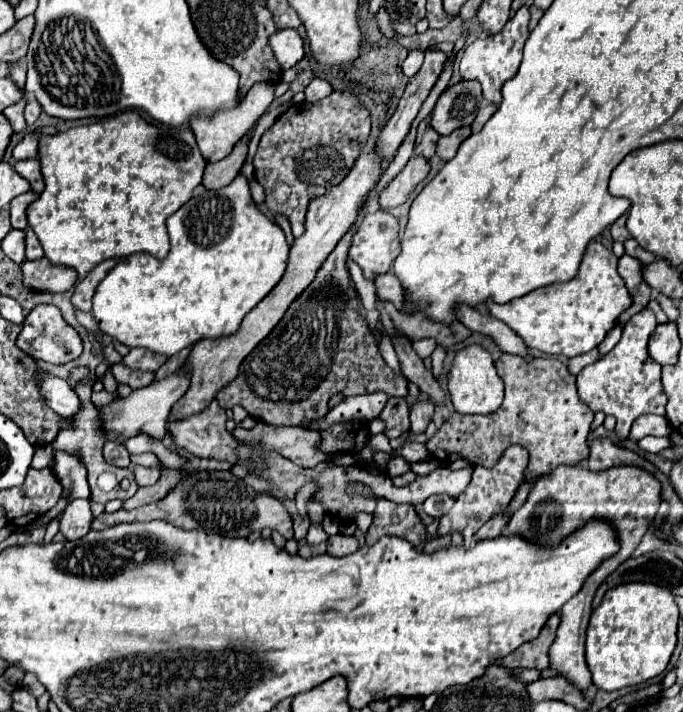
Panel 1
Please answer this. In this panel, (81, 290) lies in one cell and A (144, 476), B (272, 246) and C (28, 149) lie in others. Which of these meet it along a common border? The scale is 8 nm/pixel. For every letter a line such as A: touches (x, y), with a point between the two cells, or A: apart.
A: apart
B: touches (100, 282)
C: apart

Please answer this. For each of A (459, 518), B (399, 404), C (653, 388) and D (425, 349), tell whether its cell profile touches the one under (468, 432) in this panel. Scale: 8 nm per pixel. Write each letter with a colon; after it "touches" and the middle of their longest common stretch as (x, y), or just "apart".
A: touches (502, 454)
B: apart
C: touches (580, 397)
D: apart

